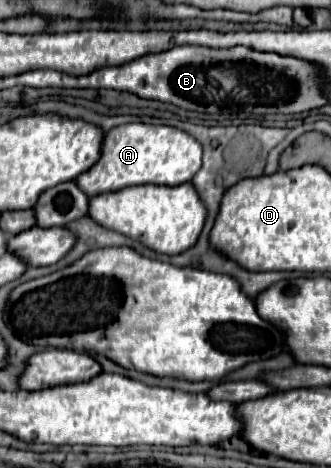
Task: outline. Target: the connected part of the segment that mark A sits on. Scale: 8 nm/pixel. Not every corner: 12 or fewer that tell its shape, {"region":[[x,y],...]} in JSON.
{"region":[[167,125],[106,132],[74,182],[86,196],[136,184],[178,186],[202,146]]}

